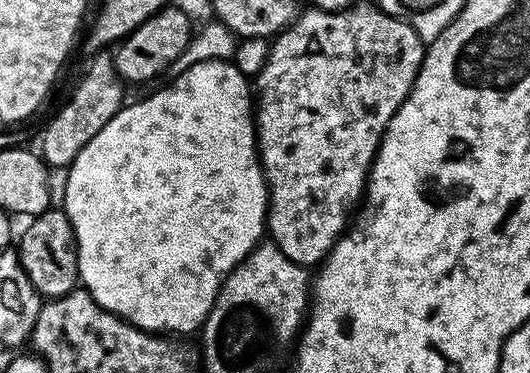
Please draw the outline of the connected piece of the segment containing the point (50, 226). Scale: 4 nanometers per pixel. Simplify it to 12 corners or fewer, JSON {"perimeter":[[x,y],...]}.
{"perimeter":[[51,206],[18,237],[29,282],[43,298],[80,283],[66,212]]}

